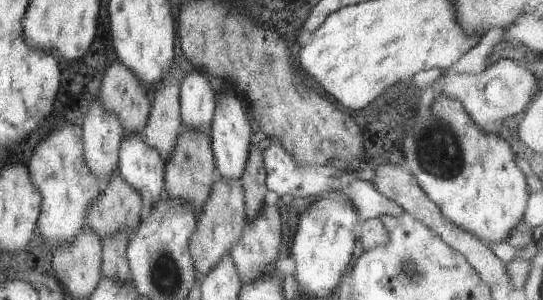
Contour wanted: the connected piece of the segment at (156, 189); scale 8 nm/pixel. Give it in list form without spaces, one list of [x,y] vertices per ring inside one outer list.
[[[124,132],[117,168],[121,178],[139,192],[142,218],[147,218],[149,210],[164,196],[164,164],[161,153],[147,144],[143,134]]]

